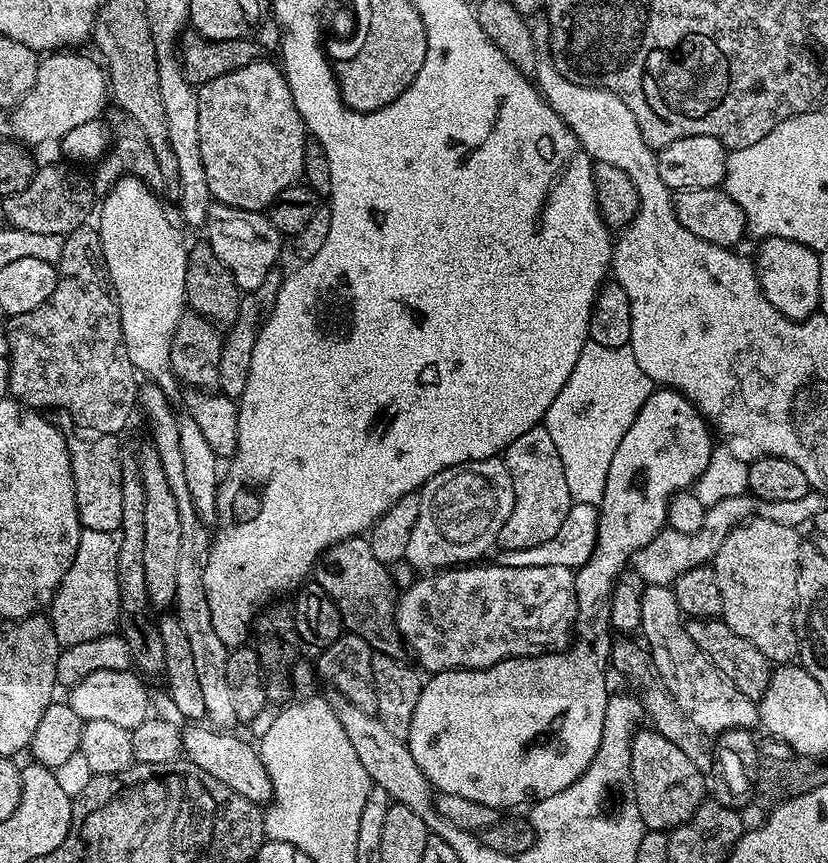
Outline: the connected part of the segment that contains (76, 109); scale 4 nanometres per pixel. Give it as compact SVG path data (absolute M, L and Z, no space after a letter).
M56 50L51 54L45 55L43 59L39 61L39 68L37 70L37 80L33 88L23 96L19 104L11 109L10 115L12 120L12 130L17 141L23 142L25 145L33 146L32 144L48 144L51 140L54 142L60 142L66 134L70 133L76 126L81 126L81 124L90 122L91 120L97 119L100 116L99 112L103 110L104 103L109 103L110 100L110 85L108 83L108 77L106 75L105 69L101 67L99 63L95 64L88 56L75 56L75 51L72 50Z

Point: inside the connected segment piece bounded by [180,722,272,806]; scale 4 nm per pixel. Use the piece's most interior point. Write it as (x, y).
(236, 764)

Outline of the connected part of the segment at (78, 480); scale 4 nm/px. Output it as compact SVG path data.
M96 434L87 440L84 436L67 437L68 453L72 459L74 494L78 502L81 529L119 532L122 522L122 466L120 444L115 435Z

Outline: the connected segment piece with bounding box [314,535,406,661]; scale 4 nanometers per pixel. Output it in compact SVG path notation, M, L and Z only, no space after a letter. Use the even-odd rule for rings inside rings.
M363 535L351 536L349 540L327 548L316 562L314 583L338 606L345 629L353 636L361 636L372 647L373 653L393 656L403 661L406 645L396 625L398 588L389 569L374 558L372 545Z

